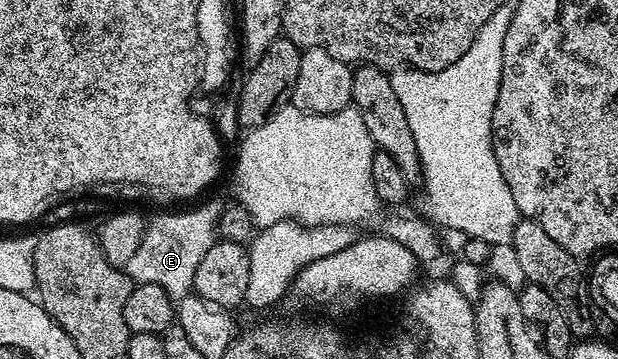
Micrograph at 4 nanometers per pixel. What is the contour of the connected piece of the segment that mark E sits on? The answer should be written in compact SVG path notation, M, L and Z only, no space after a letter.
M202 206L199 210L182 210L179 214L162 214L159 218L154 219L151 217L142 237L140 248L136 248L132 260L128 260L128 264L124 267L130 276L131 283L156 284L160 288L164 288L164 292L168 292L168 296L175 300L189 296L194 288L196 267L200 265L200 260L204 260L204 252L208 252L208 248L212 248L212 244L216 240L219 213L219 207Z

